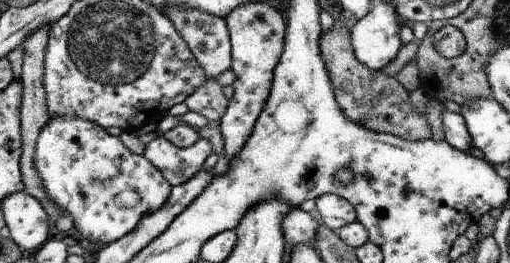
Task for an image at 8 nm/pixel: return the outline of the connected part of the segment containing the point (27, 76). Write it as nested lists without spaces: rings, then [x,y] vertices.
[[[45,25],[45,27],[35,29],[20,45],[21,48],[23,47],[23,66],[20,79],[24,83],[24,97],[21,117],[21,123],[23,125],[23,158],[19,161],[19,166],[23,171],[25,191],[35,196],[41,202],[41,205],[44,205],[53,225],[61,216],[66,214],[62,212],[59,205],[55,205],[55,203],[51,203],[47,199],[47,193],[41,187],[43,185],[41,183],[41,177],[39,177],[39,173],[37,173],[37,169],[35,168],[35,144],[37,136],[41,129],[43,129],[45,123],[47,123],[49,117],[47,93],[45,93],[45,85],[43,85],[43,77],[45,77],[44,59],[49,39],[49,27],[50,25]]]

